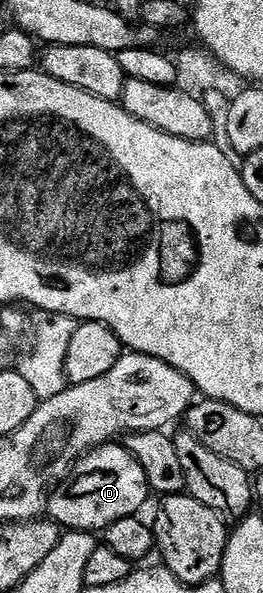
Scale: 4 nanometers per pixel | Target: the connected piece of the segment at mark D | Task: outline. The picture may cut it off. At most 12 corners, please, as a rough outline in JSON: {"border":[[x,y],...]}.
{"border":[[118,442],[86,453],[48,516],[101,533],[139,515],[150,483]]}

